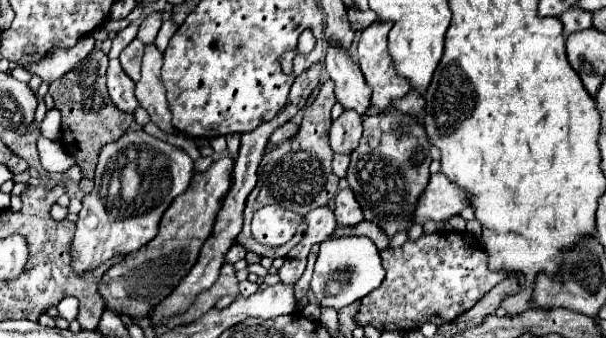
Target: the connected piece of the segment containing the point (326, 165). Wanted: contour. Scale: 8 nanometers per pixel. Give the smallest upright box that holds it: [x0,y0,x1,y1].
[237,81,337,258]

